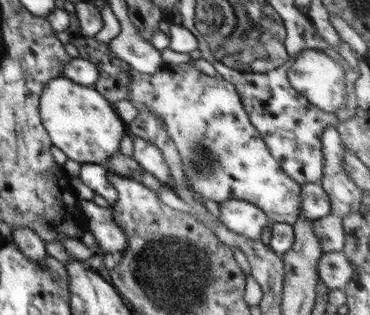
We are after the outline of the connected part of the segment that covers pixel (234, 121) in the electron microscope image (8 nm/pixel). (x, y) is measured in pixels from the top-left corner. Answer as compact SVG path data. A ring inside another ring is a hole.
M190 60L176 64L165 62L165 67L154 75L135 72L128 84L126 98L132 101L134 108L150 111L160 117L170 134L170 139L180 153L185 177L194 195L200 199L211 199L222 203L229 199L243 199L256 204L274 222L294 225L301 209L301 185L296 183L282 168L270 151L258 130L250 122L234 85L221 77L210 77L201 72Z

